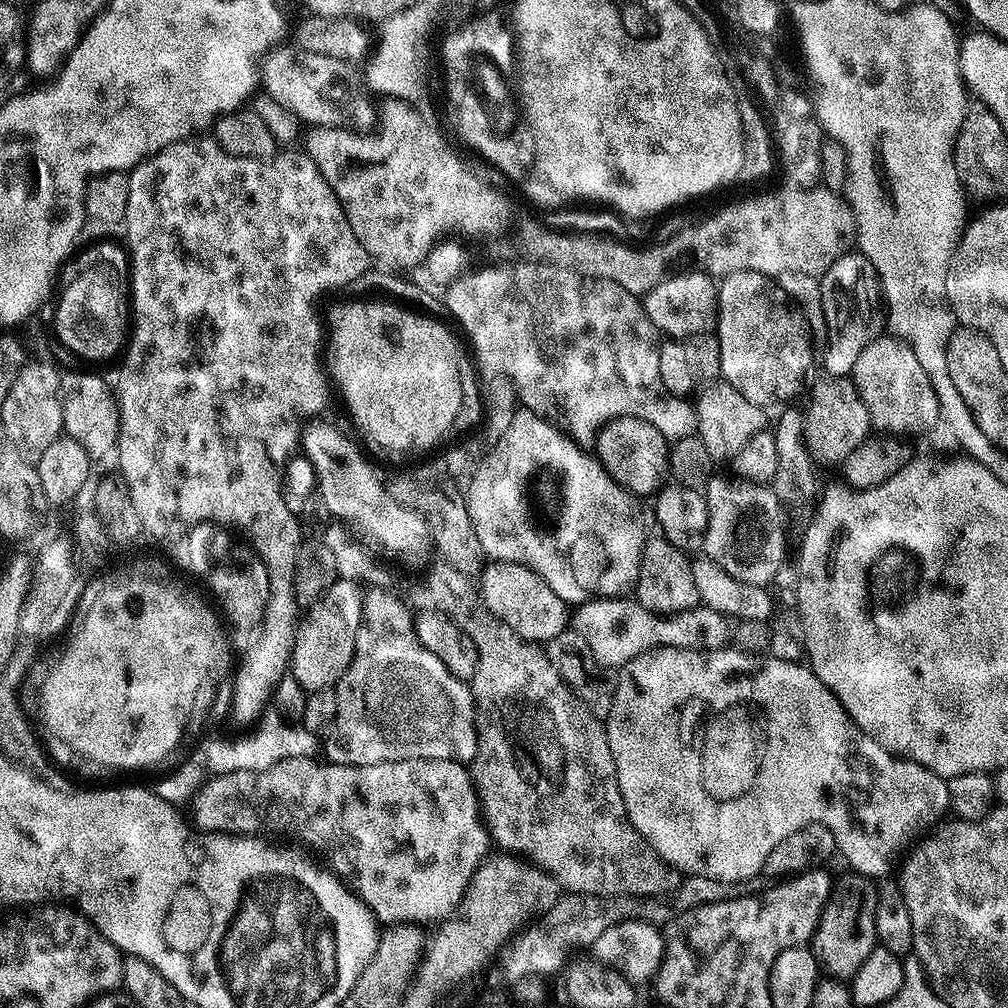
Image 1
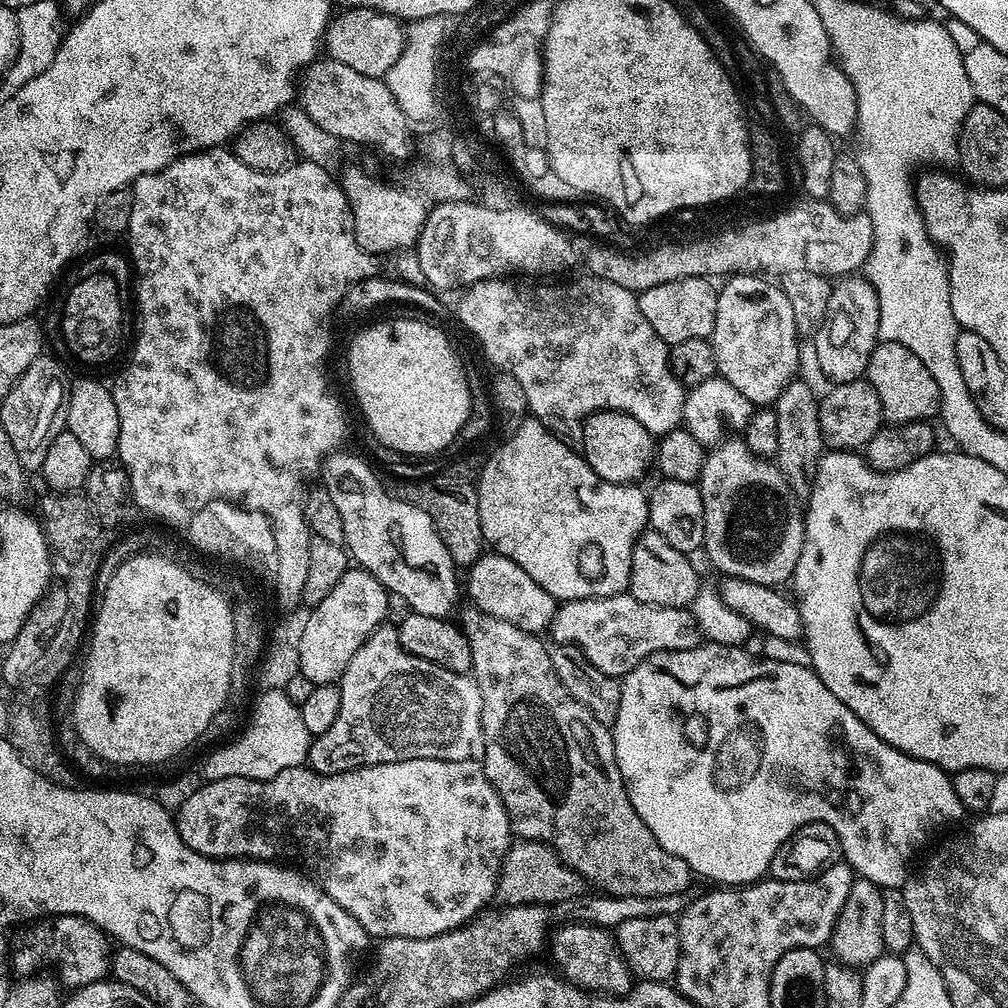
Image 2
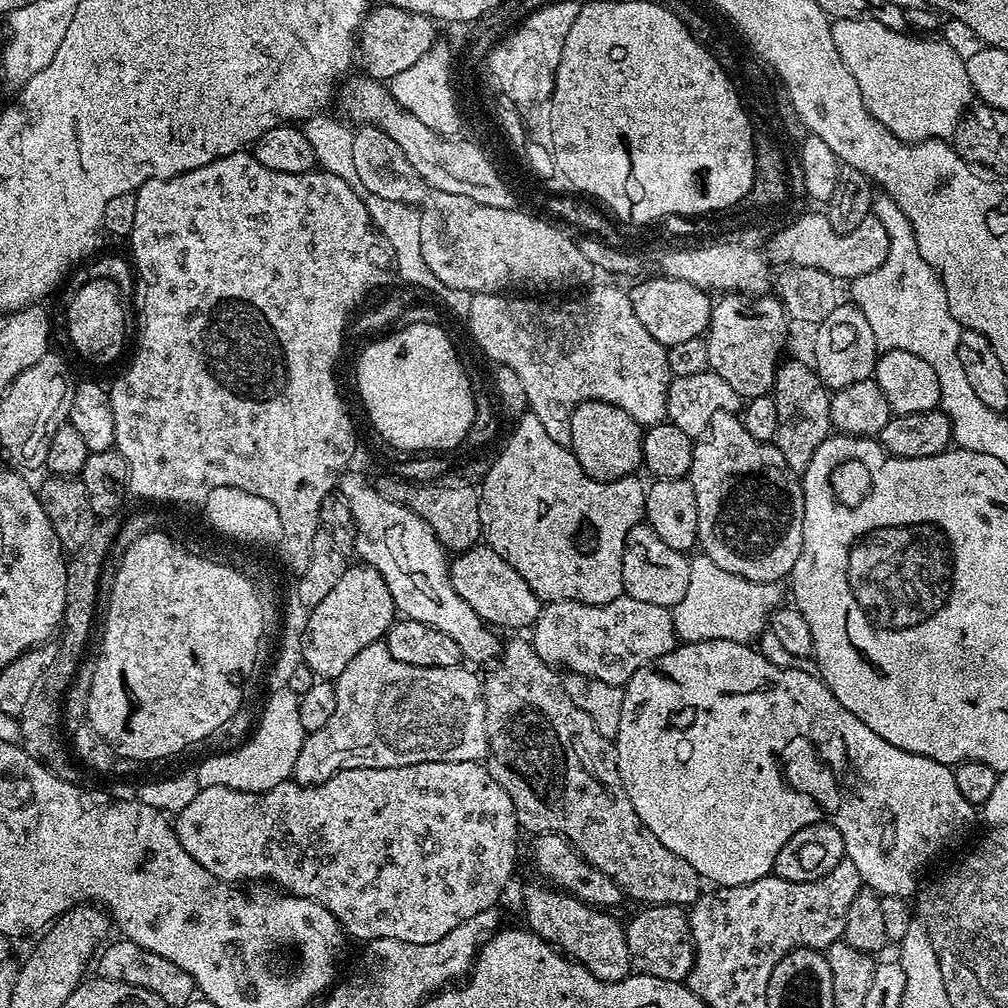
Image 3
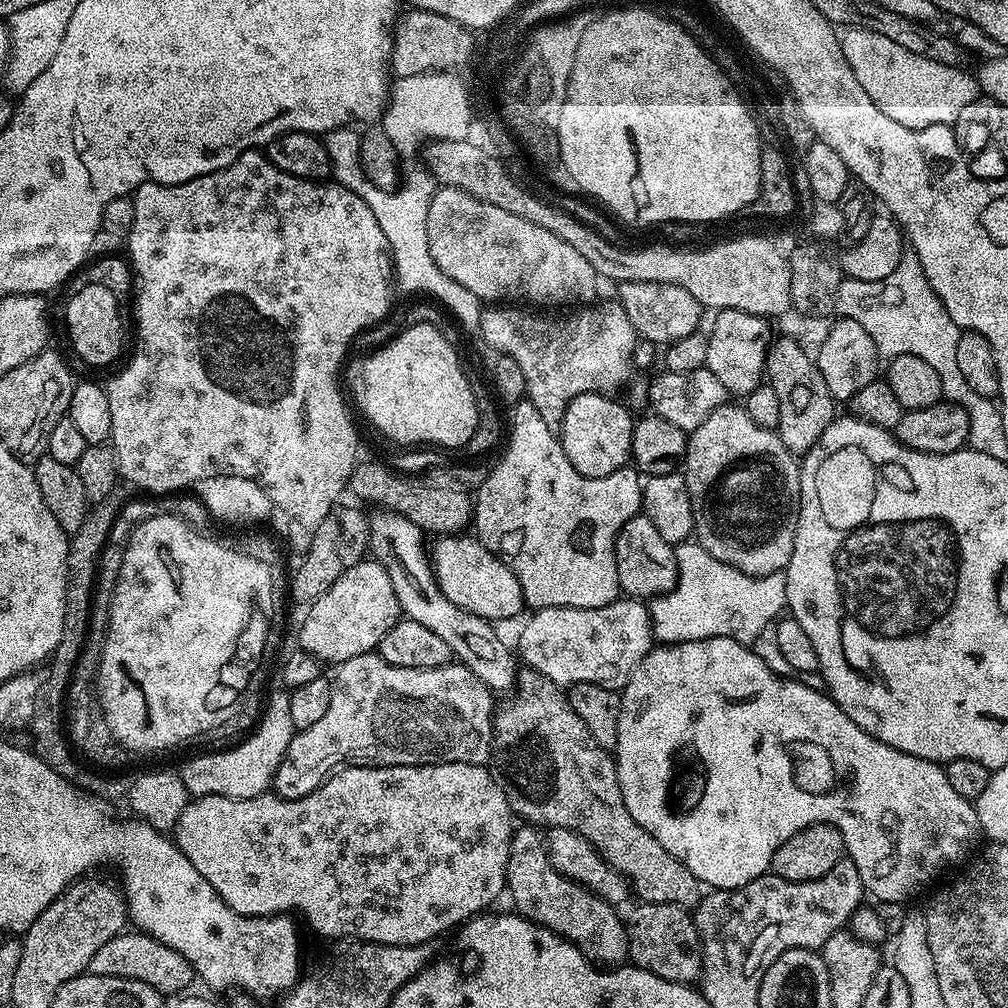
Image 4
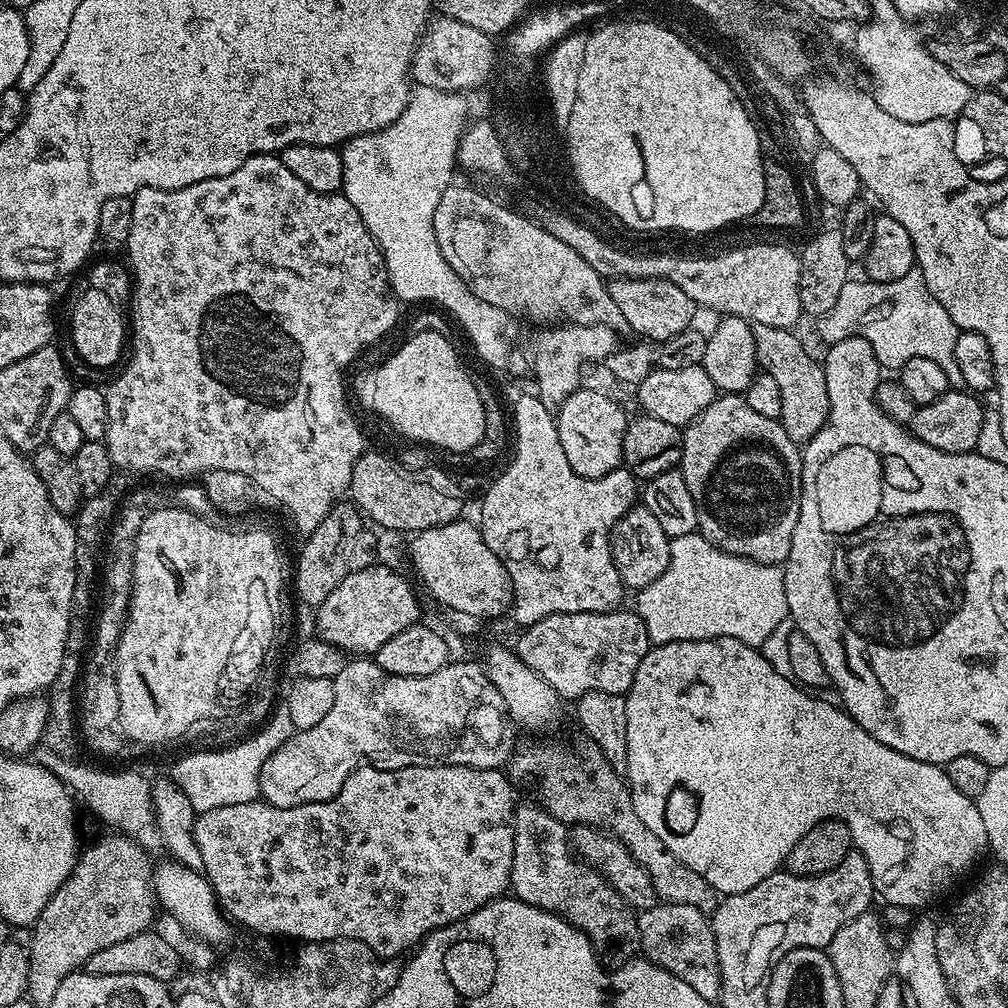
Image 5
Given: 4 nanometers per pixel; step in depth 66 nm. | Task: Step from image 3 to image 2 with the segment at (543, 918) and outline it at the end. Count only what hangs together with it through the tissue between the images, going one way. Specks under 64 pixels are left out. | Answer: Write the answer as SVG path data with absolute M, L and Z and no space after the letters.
M564 922L559 927L557 932L555 929L551 933L550 944L552 940L552 956L560 963L563 979L606 996L624 996L633 988L634 977L628 971L628 964L616 946L616 937L609 929L583 922Z

